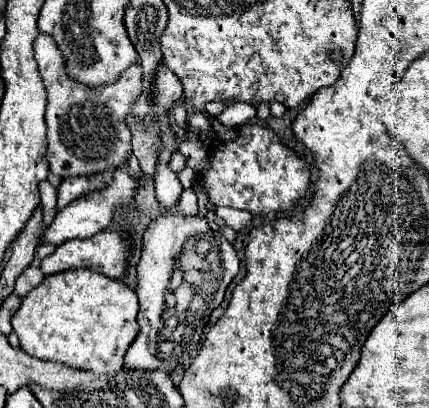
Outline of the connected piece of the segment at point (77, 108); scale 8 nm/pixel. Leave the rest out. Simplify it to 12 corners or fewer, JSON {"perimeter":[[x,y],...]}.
{"perimeter":[[56,41],[34,59],[48,93],[48,163],[61,178],[126,165],[142,67],[88,87]]}

